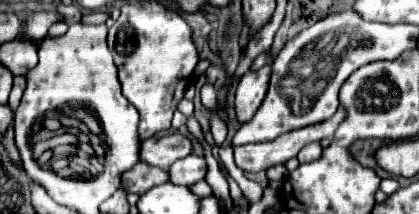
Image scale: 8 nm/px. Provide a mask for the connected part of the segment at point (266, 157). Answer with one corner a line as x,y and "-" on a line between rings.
340,106
338,112
324,122
318,122
300,130
292,130
272,142
256,142
256,144
238,146
234,148
236,164
238,168
246,172
260,172
260,170
268,170
270,166
284,164
286,160
294,158
300,152
300,148
304,148
306,144
314,140
322,140
322,138
332,138
332,134
336,132
338,124
344,118
346,118
346,110

